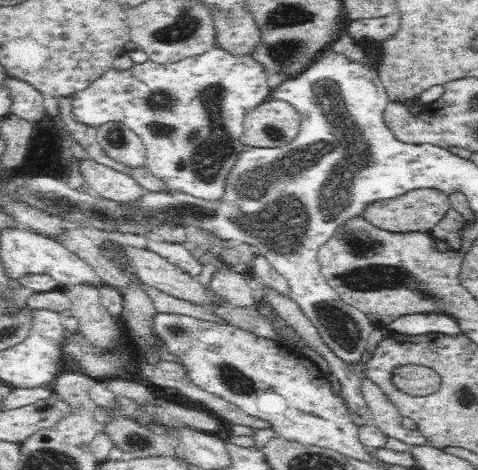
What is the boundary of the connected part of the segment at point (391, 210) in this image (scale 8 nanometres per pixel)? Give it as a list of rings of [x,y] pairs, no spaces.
[[[416,188],[396,198],[364,203],[358,217],[369,226],[391,234],[430,233],[434,226],[444,220],[450,209],[452,206],[446,192],[438,188]]]

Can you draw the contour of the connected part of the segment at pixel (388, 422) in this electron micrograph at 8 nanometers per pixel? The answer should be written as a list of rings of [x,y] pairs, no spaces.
[[[361,380],[361,393],[366,401],[366,410],[372,414],[369,423],[378,427],[386,437],[396,438],[409,445],[424,445],[425,440],[411,428],[402,424],[400,413],[388,400],[388,397],[375,385],[367,380]]]

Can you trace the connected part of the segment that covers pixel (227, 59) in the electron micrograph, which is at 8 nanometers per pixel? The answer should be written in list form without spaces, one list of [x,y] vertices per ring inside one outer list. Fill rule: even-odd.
[[[216,47],[207,54],[171,64],[148,60],[135,63],[130,70],[110,68],[88,88],[70,96],[70,115],[74,123],[86,128],[98,130],[109,123],[124,126],[141,140],[146,152],[144,168],[156,181],[161,181],[166,189],[214,200],[222,196],[226,174],[242,152],[239,136],[245,114],[250,108],[270,100],[270,94],[267,77],[260,65],[246,54],[232,54]]]

